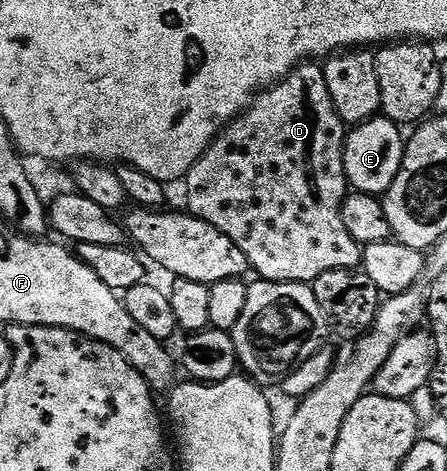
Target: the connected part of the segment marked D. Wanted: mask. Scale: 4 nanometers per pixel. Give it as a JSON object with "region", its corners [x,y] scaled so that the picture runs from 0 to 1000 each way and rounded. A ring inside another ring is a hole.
{"region":[[[685,130],[638,161],[626,176],[582,195],[575,208],[488,285],[477,304],[459,318],[450,340],[425,359],[418,374],[423,389],[421,454],[441,465],[463,469],[463,478],[481,478],[490,495],[517,503],[535,529],[544,529],[544,546],[553,546],[559,569],[577,575],[582,590],[597,601],[687,601],[698,603],[723,580],[734,575],[776,575],[810,565],[810,518],[796,516],[776,495],[776,478],[767,478],[763,437],[772,433],[772,416],[783,403],[779,380],[772,378],[772,297],[776,293],[776,263],[763,255],[749,231],[749,214],[740,214],[740,197],[732,189],[727,146],[716,132]]]}

